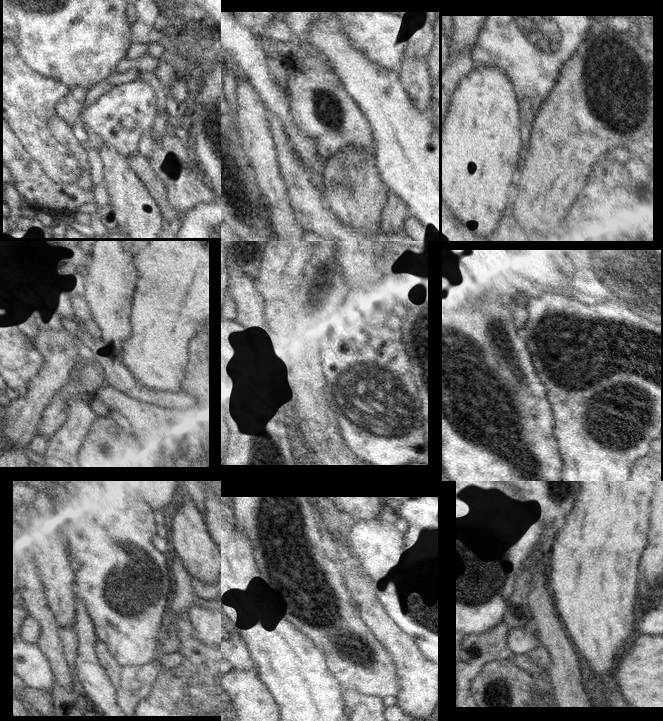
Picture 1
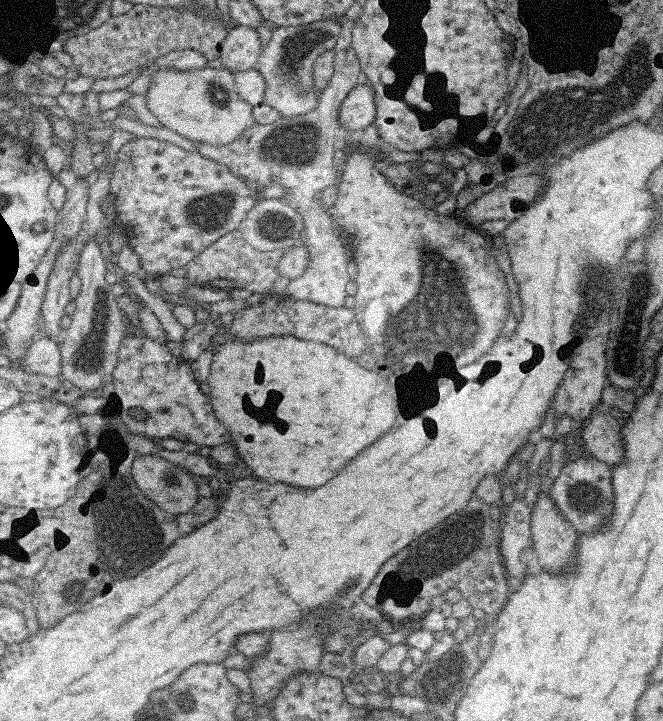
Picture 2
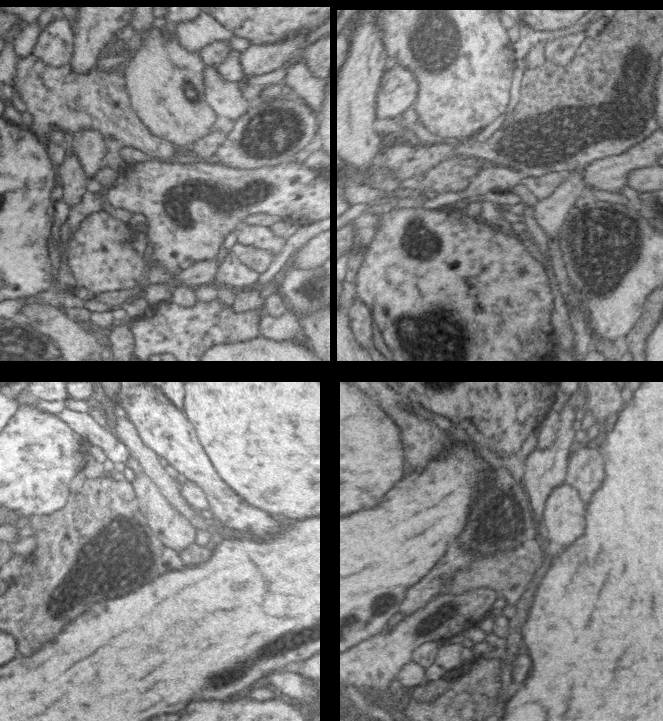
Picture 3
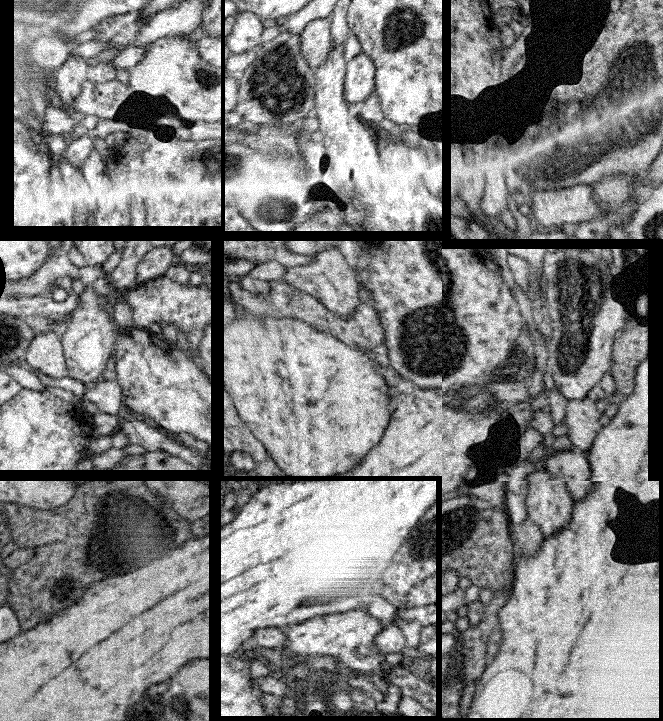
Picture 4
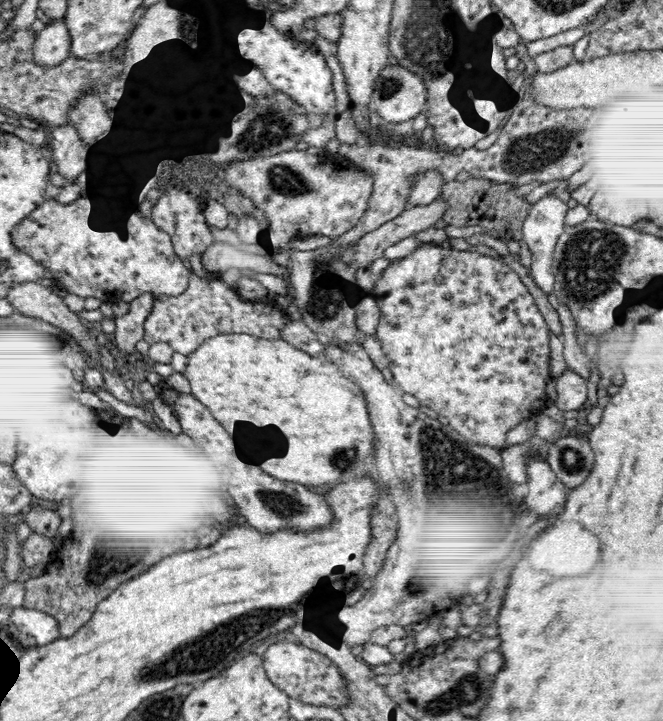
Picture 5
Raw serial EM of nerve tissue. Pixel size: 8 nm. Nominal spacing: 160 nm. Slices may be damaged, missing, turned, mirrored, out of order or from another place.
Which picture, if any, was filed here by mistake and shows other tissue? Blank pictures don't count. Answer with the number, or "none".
1

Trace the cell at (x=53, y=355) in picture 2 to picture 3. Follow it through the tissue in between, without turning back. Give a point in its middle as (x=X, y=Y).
(x=49, y=386)

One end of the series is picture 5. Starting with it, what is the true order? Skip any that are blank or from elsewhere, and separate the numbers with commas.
5, 3, 4, 2

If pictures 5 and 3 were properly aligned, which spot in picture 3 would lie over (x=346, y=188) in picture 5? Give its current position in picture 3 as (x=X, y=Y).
(x=343, y=183)

